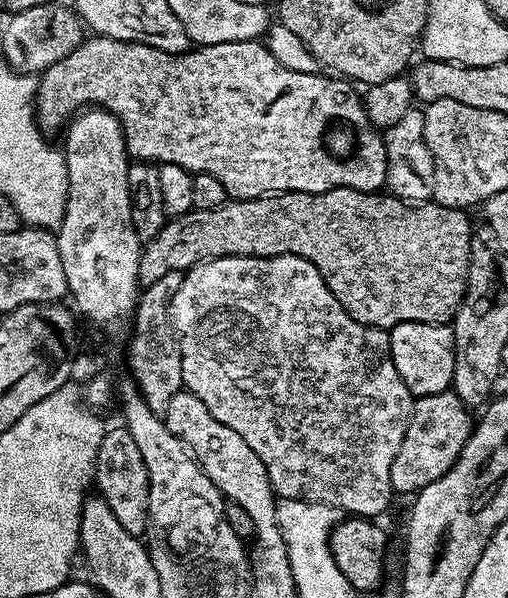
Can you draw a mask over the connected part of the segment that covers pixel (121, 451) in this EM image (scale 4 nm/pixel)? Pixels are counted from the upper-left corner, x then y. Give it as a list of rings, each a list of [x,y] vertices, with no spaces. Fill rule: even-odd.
[[[123,428],[105,429],[102,448],[98,448],[96,457],[96,473],[94,486],[99,497],[110,504],[110,512],[118,519],[118,524],[126,528],[126,532],[140,536],[148,529],[148,473],[142,460],[142,452],[138,452],[138,444],[134,444],[134,436]]]

